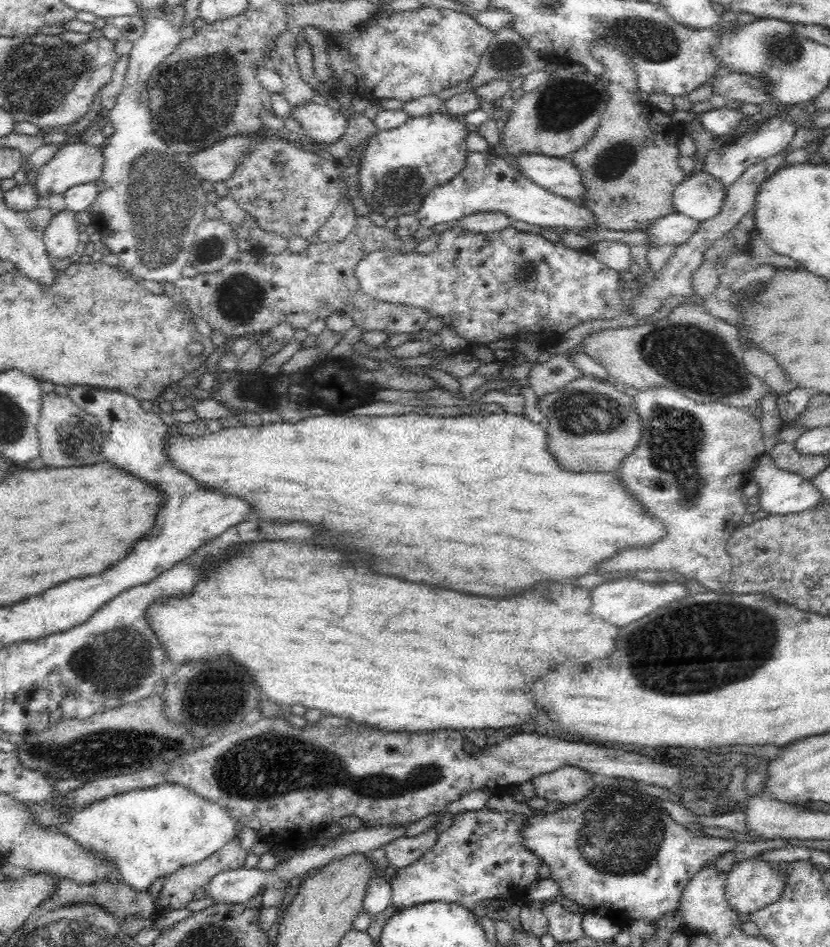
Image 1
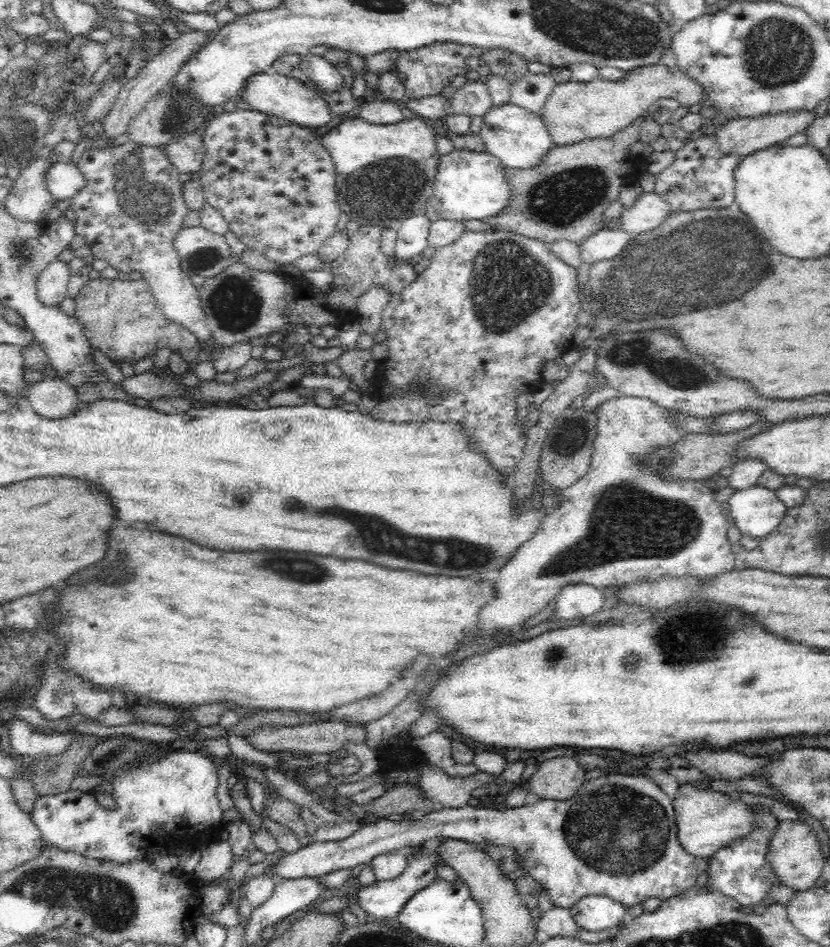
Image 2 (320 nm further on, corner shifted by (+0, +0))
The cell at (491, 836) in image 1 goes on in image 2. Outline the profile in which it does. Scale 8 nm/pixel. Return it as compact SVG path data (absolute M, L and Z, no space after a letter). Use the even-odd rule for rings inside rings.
M422 848L419 855L407 855L408 864L404 874L400 874L398 878L391 881L376 880L368 886L361 886L358 890L356 906L359 906L364 913L376 918L376 920L396 919L409 898L437 878L437 873L434 871L434 862L438 862L438 860L440 860L440 855L436 853L436 850L424 850Z

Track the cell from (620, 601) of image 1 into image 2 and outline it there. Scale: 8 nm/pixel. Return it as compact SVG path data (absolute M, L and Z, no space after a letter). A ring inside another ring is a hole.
M587 584L566 585L554 598L552 613L547 622L576 620L596 614L605 604L604 590Z

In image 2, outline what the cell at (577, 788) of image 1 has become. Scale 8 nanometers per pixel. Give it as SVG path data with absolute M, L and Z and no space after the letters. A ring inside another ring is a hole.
M554 756L546 759L530 777L530 793L540 799L568 800L585 782L585 772L576 758Z

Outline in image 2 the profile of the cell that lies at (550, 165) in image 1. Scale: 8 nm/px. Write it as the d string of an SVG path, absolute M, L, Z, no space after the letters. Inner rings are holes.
M510 102L502 106L492 105L480 119L482 126L479 135L487 151L498 158L504 167L522 170L528 166L536 166L544 152L548 152L548 149L554 146L543 118Z

